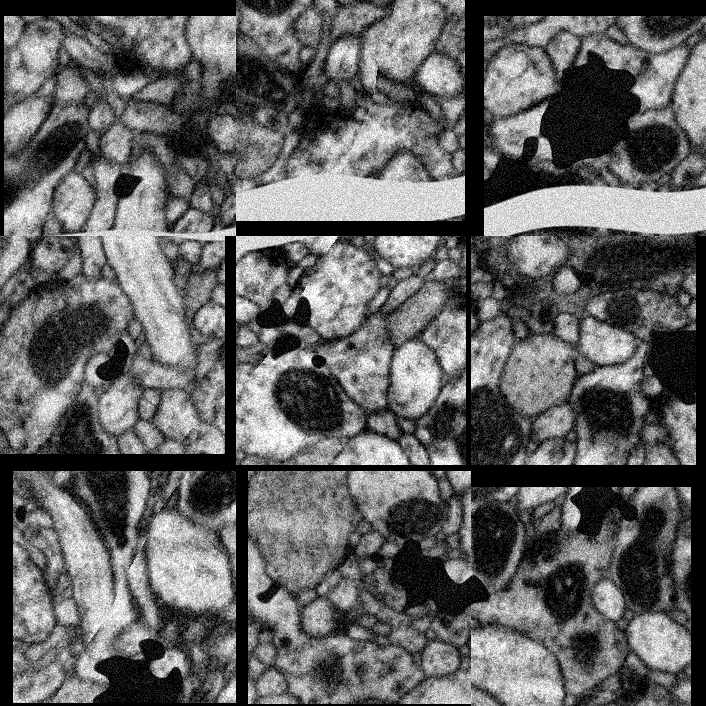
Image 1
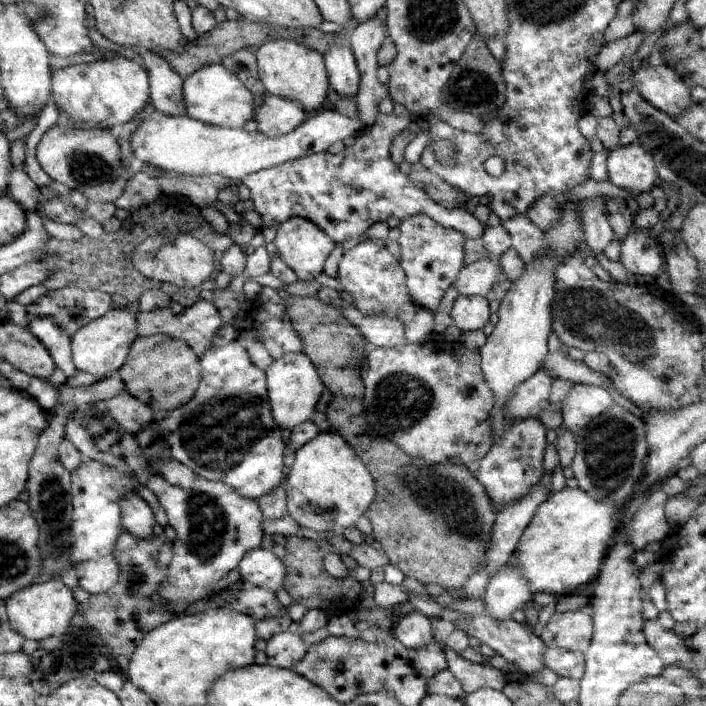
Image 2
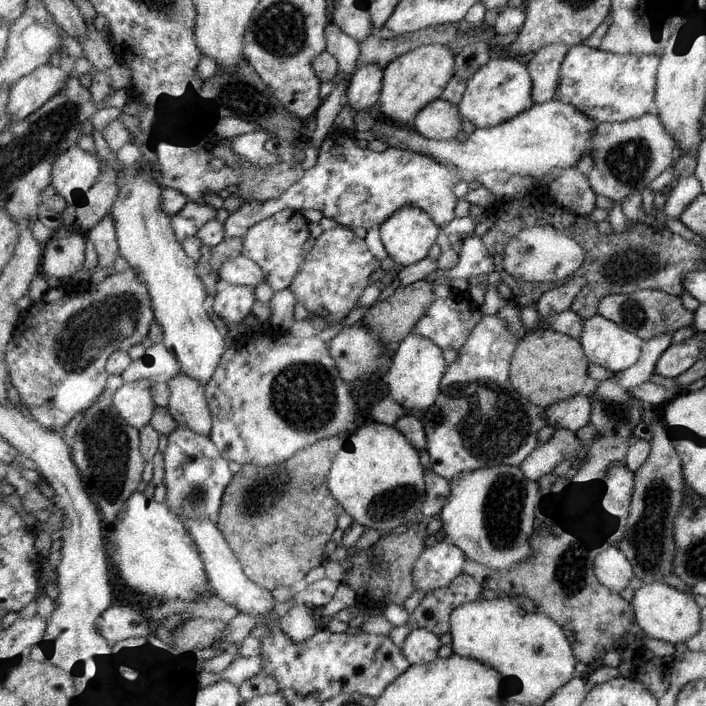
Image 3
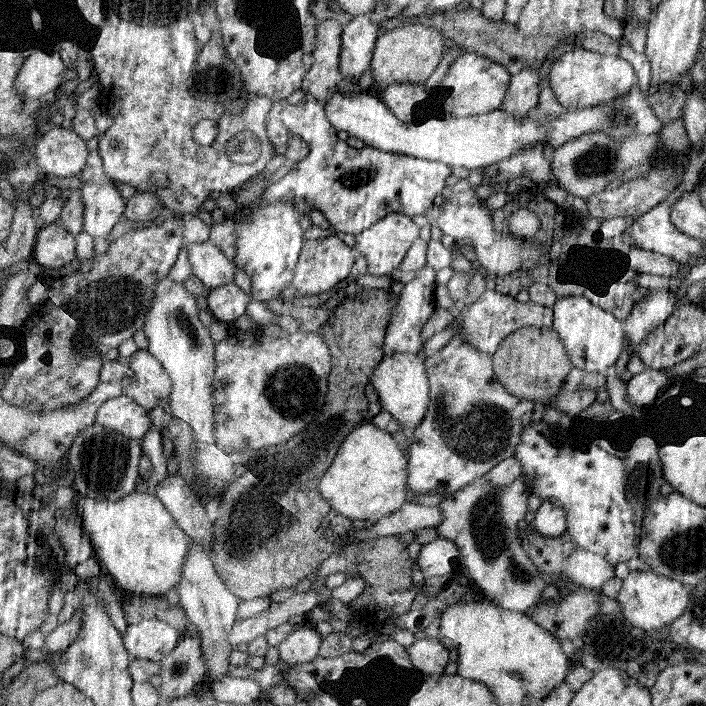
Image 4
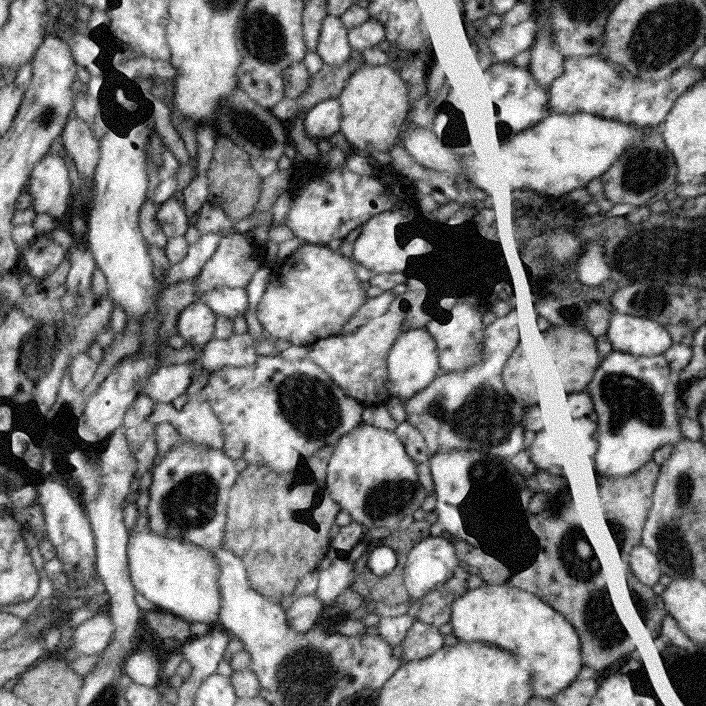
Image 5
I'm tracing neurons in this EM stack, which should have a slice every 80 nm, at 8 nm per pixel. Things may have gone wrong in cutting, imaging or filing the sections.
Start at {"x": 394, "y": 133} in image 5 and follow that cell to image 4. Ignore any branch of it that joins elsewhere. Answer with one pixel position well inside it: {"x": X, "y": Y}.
{"x": 411, "y": 54}

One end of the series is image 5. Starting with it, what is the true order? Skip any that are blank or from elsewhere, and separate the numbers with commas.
5, 1, 3, 2, 4

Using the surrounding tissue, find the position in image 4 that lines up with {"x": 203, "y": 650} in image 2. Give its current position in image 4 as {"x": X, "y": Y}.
{"x": 492, "y": 642}

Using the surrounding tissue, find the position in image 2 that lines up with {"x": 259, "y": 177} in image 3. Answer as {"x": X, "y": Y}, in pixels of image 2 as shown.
{"x": 450, "y": 179}

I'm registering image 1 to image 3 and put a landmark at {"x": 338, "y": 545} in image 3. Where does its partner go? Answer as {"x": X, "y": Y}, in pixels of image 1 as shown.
{"x": 355, "y": 551}

